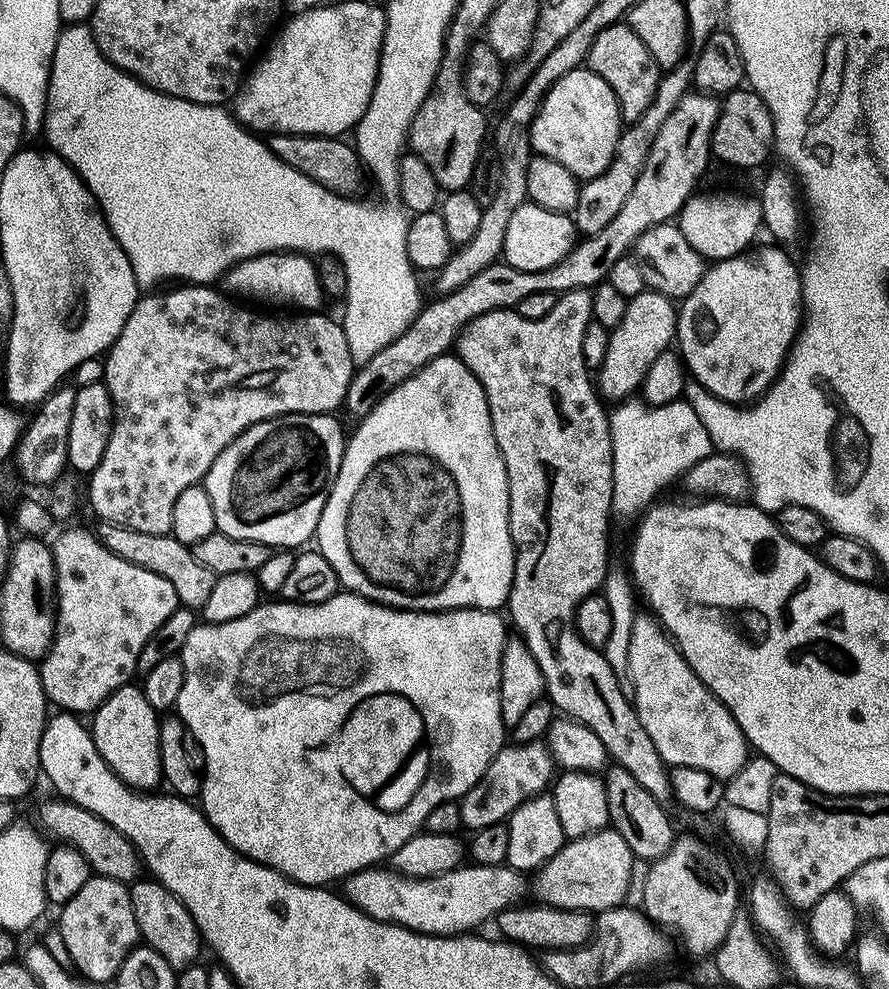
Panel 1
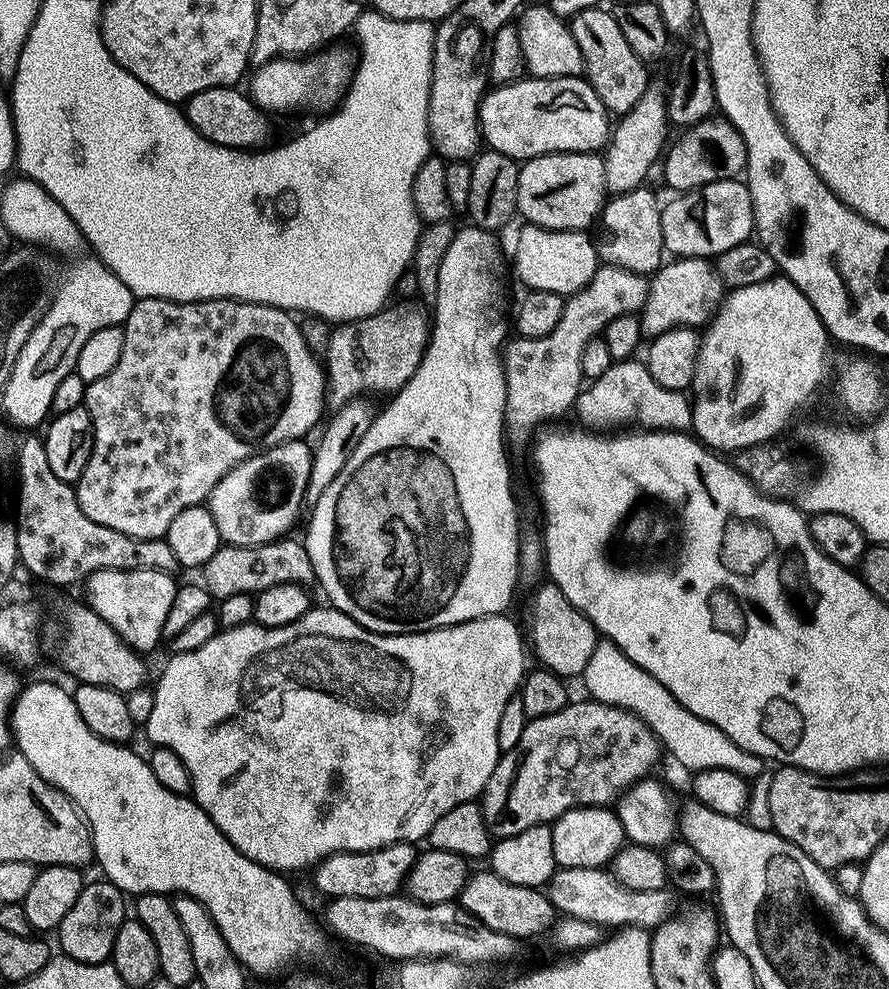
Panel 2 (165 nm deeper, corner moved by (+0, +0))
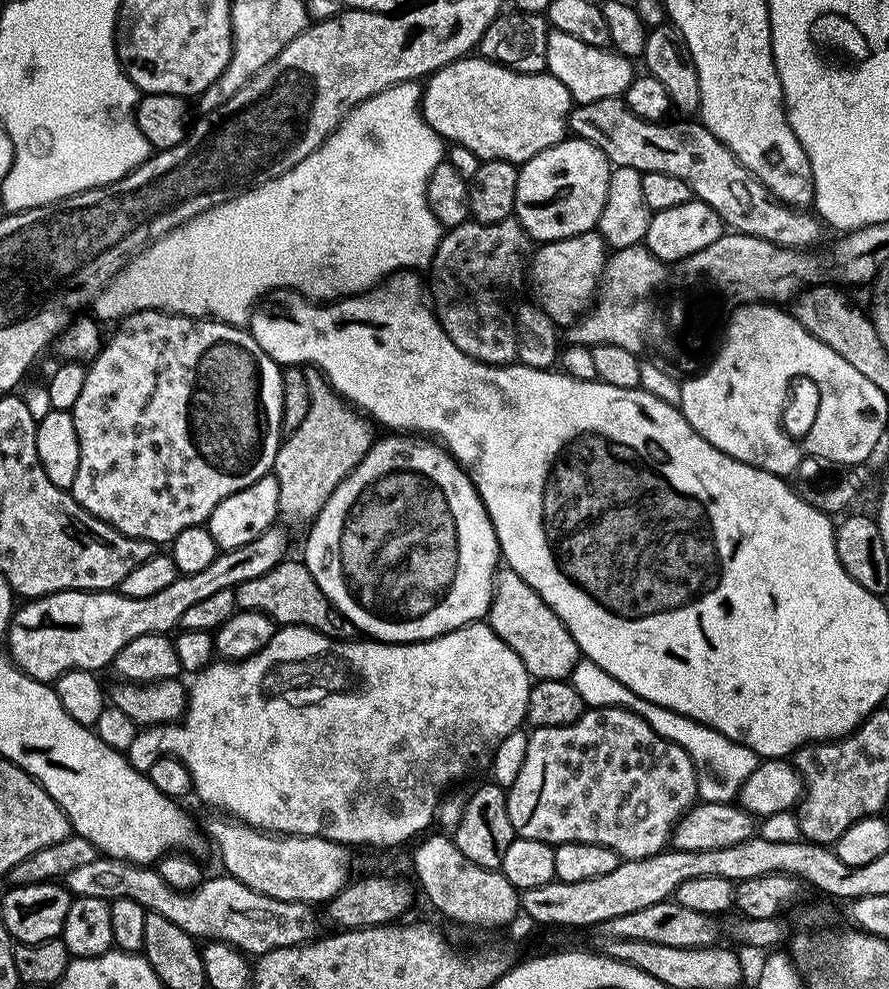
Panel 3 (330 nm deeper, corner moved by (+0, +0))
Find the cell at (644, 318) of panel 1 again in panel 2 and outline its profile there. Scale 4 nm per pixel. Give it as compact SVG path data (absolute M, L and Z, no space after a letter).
M698 256L669 259L649 279L646 302L638 313L640 326L648 338L661 335L671 328L699 329L716 315L725 295L724 280L711 259Z

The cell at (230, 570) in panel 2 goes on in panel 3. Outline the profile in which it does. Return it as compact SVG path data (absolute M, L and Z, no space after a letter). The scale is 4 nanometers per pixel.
M285 558L278 566L274 566L274 570L262 574L262 578L242 582L242 586L234 591L237 609L266 614L278 626L313 628L327 636L335 636L337 640L350 640L357 635L351 622L334 614L332 603L328 601L326 594L322 594L318 582L314 582L314 574L310 574L303 559Z

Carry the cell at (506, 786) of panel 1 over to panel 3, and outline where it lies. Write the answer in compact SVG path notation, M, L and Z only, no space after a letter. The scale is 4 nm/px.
M588 708L578 718L578 722L570 722L570 726L550 726L549 728L532 728L528 732L526 758L522 761L522 770L518 770L518 778L507 788L506 814L510 816L510 826L514 826L517 836L534 838L538 842L546 842L553 846L561 844L597 844L609 848L621 860L637 860L650 858L654 854L665 851L669 847L672 830L676 827L684 813L697 803L696 767L690 762L690 754L682 750L674 742L662 738L637 712L628 708Z

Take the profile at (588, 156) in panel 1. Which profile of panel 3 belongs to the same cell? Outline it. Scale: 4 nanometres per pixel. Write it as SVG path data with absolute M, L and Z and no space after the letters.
M469 54L433 72L422 88L424 120L440 137L466 146L466 150L474 150L481 161L509 160L517 166L569 135L573 107L572 95L566 86L562 86L562 82L558 82L558 78L547 74L531 76L515 72L476 54Z

